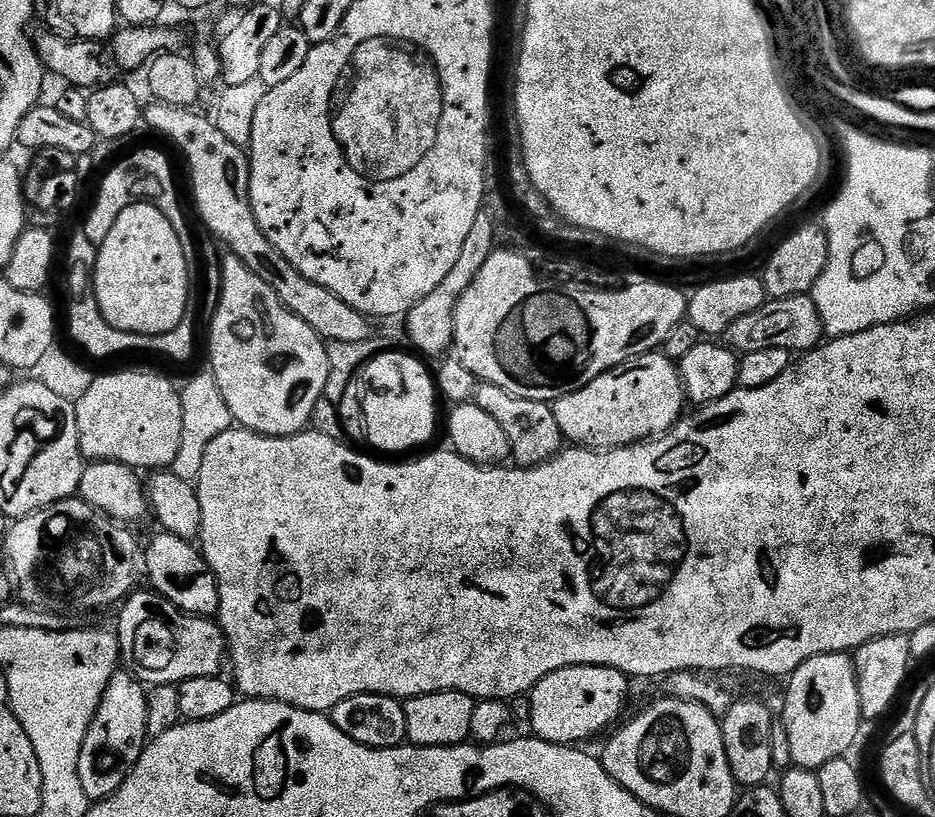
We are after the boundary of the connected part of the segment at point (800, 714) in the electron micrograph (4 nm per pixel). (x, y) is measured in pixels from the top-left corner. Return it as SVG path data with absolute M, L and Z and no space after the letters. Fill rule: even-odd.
M841 652L816 655L800 664L789 676L788 683L782 723L787 730L784 740L788 743L790 762L795 767L816 772L826 762L845 757L864 723L853 659Z

